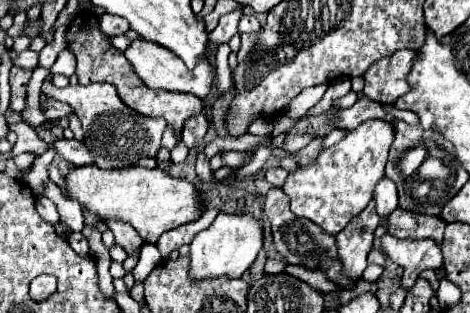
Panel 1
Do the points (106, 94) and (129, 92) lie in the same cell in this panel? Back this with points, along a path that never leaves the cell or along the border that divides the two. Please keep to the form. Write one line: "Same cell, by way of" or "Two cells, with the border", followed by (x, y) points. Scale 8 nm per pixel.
Two cells, with the border (79, 84), (109, 83), (117, 89), (120, 99), (130, 109), (134, 109), (135, 112), (144, 115), (144, 117), (161, 117), (166, 120), (167, 126)

